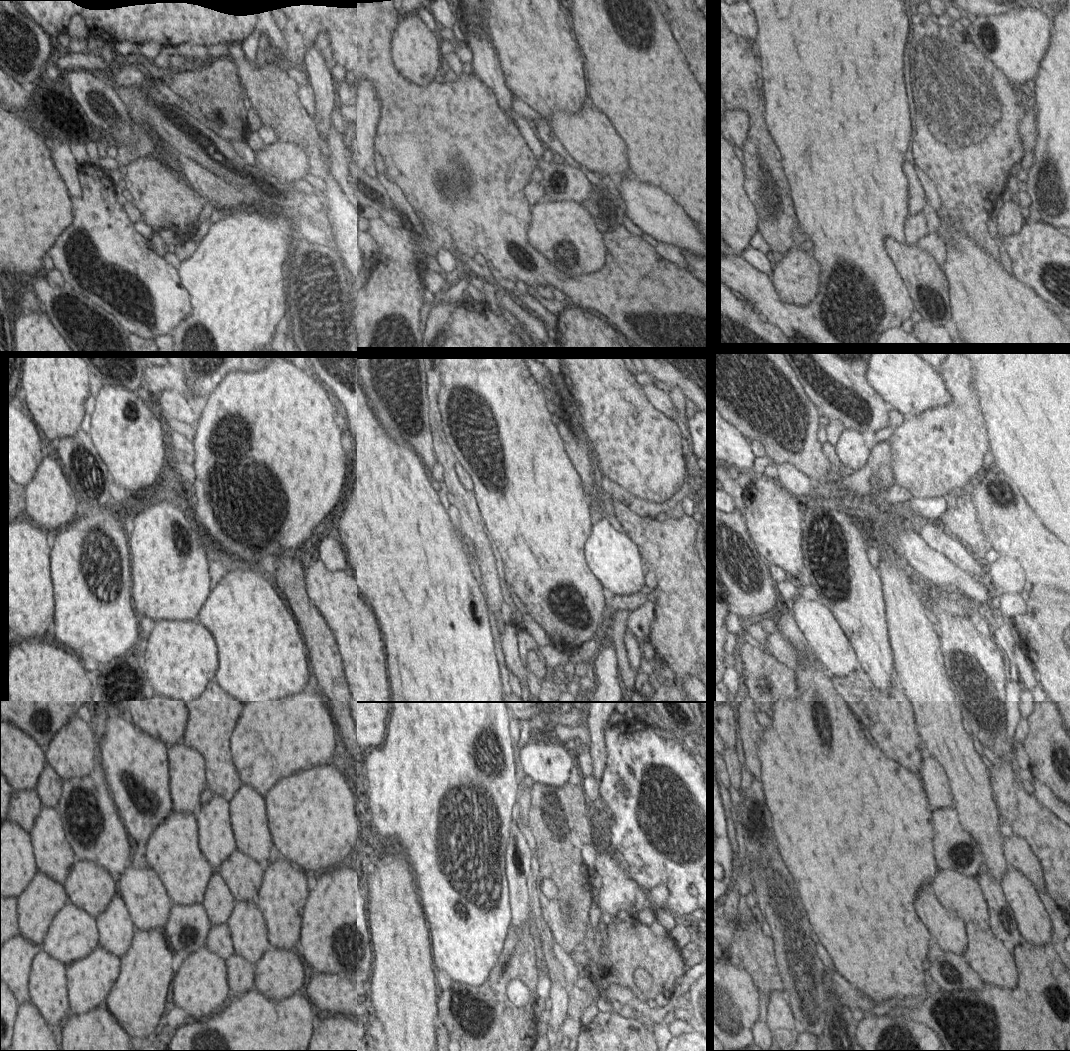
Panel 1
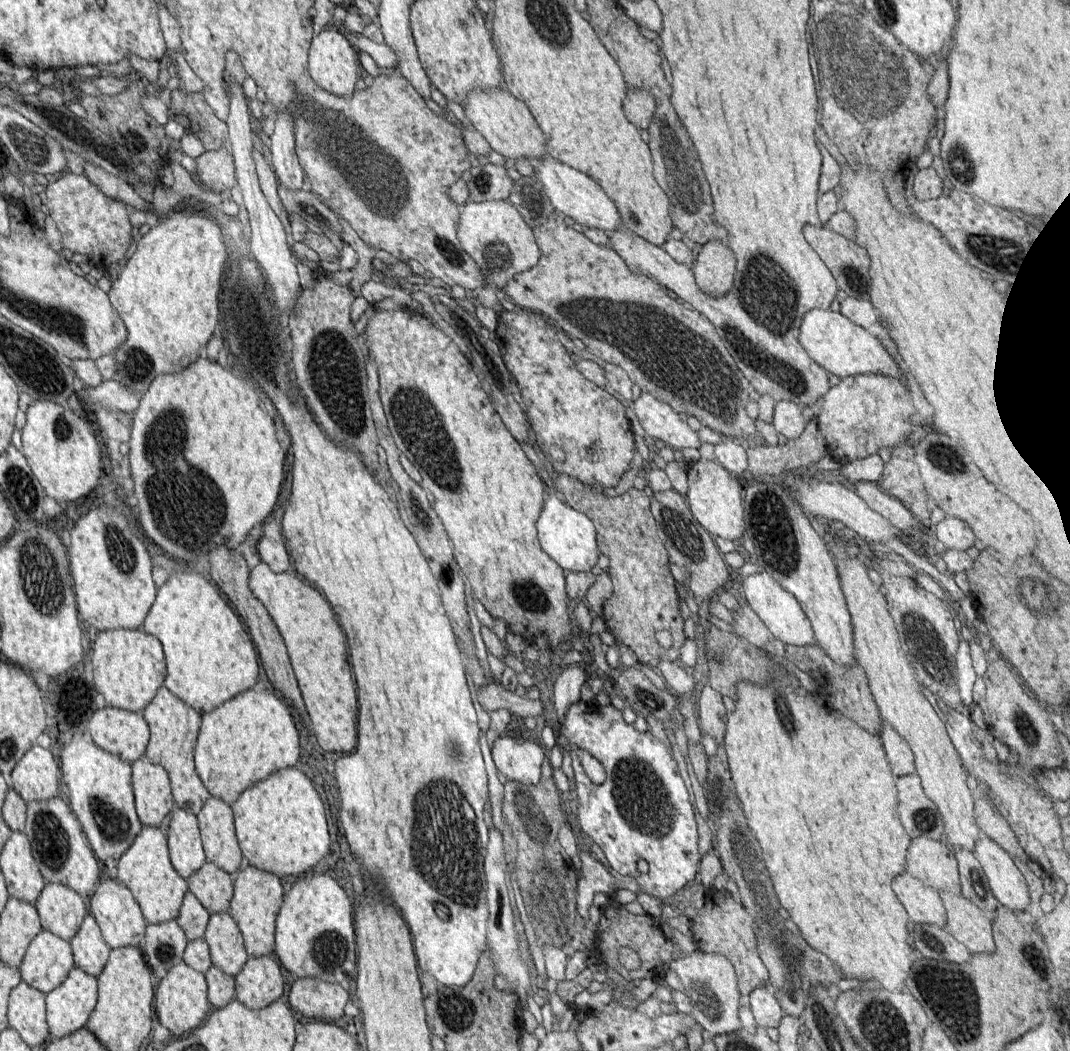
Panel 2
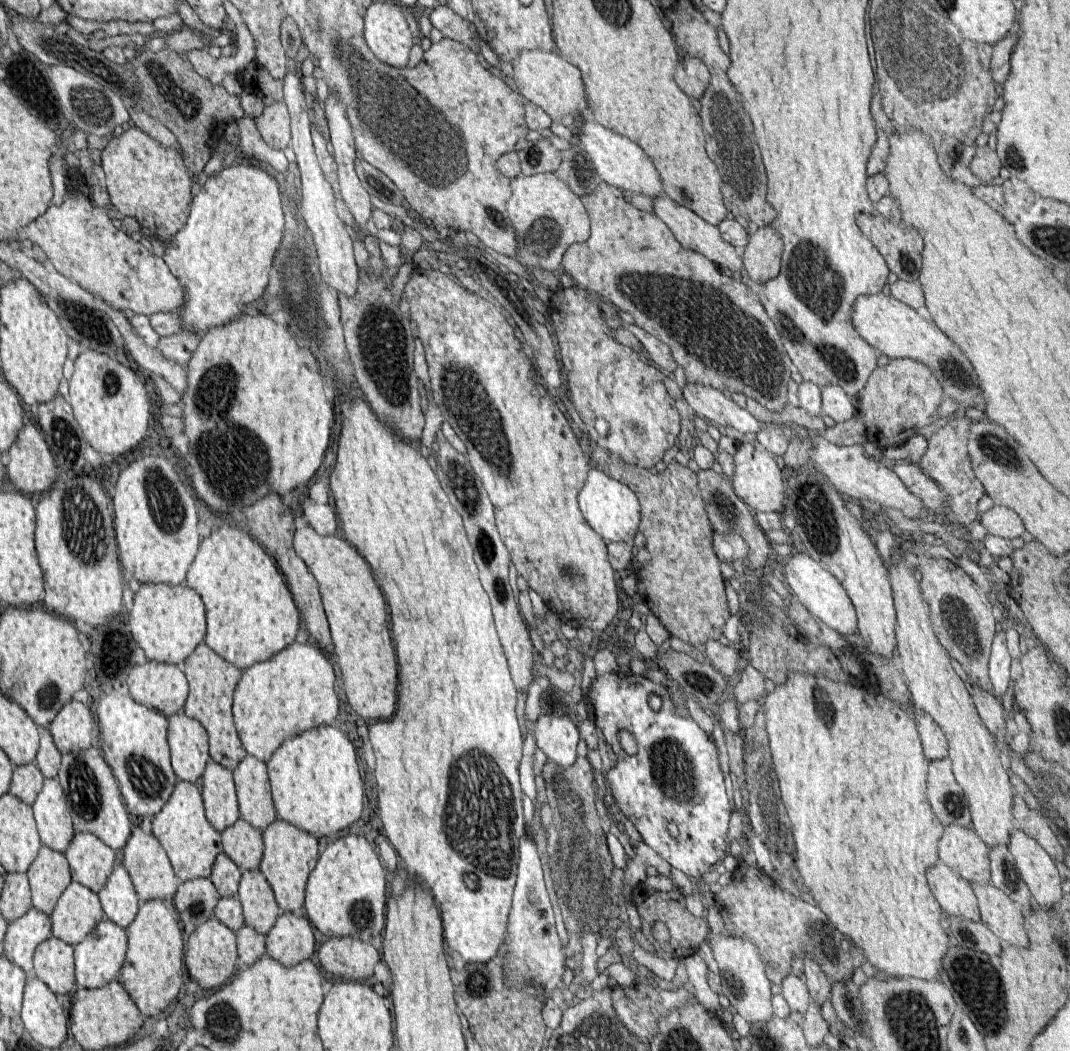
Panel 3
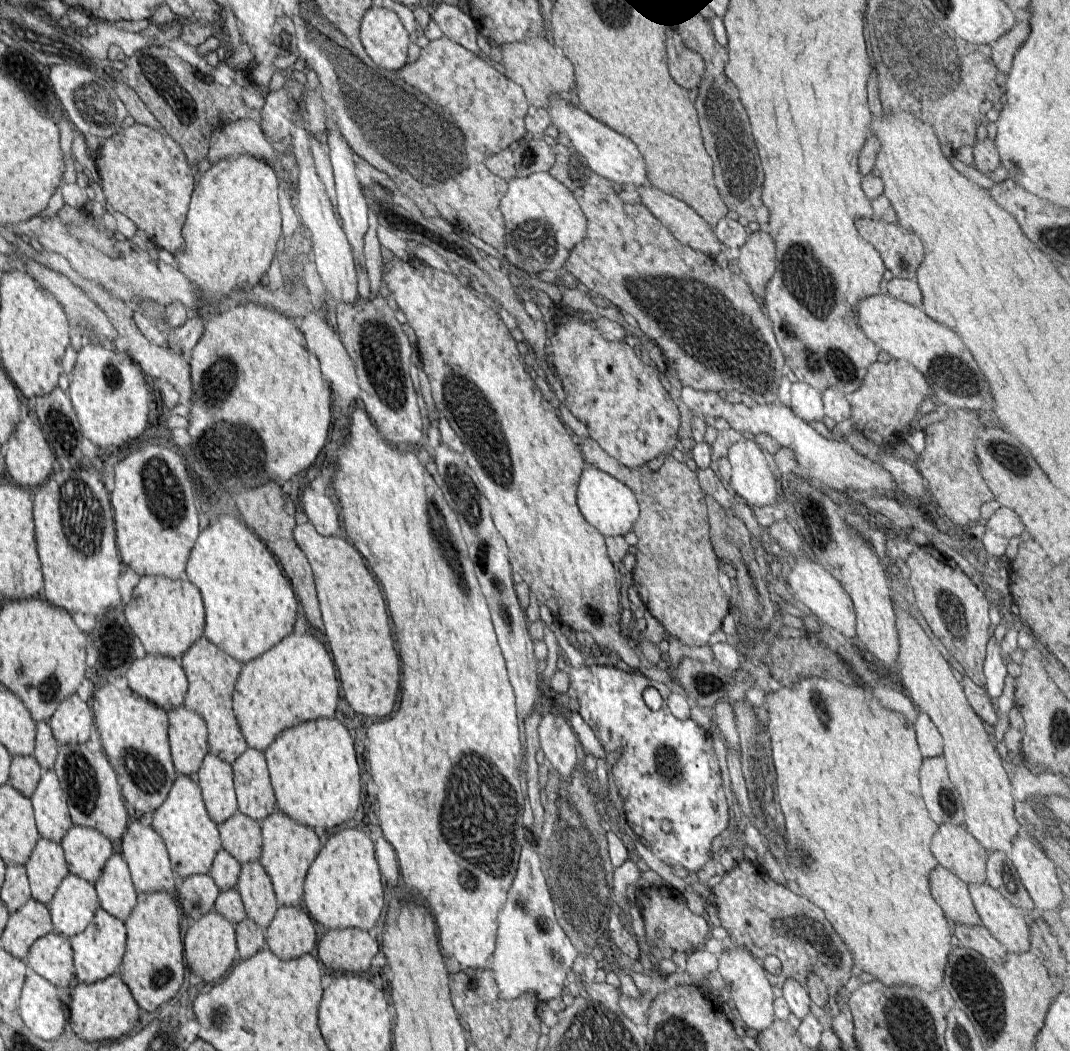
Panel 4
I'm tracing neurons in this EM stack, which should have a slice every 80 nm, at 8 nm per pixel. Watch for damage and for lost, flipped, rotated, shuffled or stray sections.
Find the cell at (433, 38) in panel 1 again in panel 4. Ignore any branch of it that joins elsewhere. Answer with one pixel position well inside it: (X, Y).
(386, 41)

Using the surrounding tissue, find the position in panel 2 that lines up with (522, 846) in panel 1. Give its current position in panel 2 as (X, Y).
(500, 841)

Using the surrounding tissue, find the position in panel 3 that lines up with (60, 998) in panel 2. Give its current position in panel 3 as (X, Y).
(90, 957)

